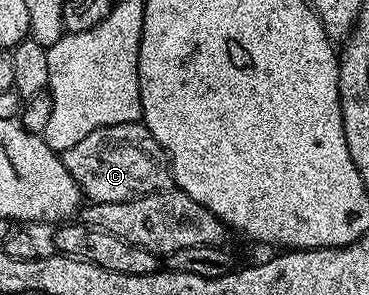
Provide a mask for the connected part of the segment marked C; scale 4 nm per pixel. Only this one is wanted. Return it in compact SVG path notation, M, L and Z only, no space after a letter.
M141 122L99 128L85 134L83 140L71 144L71 148L60 151L60 156L89 202L131 200L144 194L157 194L174 185L169 155Z

